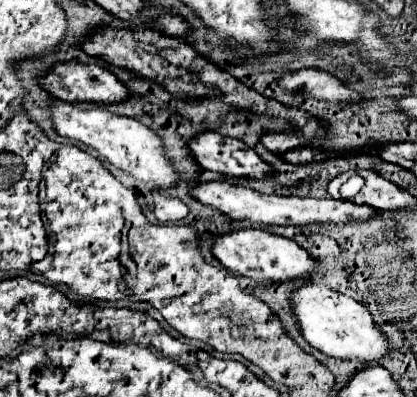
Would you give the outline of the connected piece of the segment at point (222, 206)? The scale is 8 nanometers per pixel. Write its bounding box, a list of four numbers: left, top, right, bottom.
[192,180,376,226]

